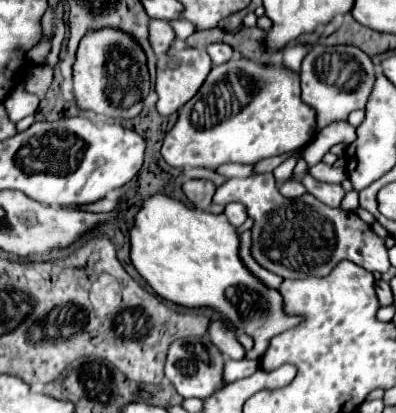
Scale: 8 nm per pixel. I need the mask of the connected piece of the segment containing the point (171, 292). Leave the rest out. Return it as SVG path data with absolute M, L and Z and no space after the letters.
M154 195L142 203L142 209L136 213L136 225L130 231L132 243L132 263L136 271L150 283L150 287L166 301L188 309L208 307L224 315L236 329L250 335L256 343L258 357L262 357L268 349L272 337L298 327L304 319L302 315L288 315L284 311L284 299L278 289L266 287L258 277L254 277L244 261L240 259L240 233L226 215L212 215L208 211L200 211L194 207L186 207L184 203L168 197L168 195Z

